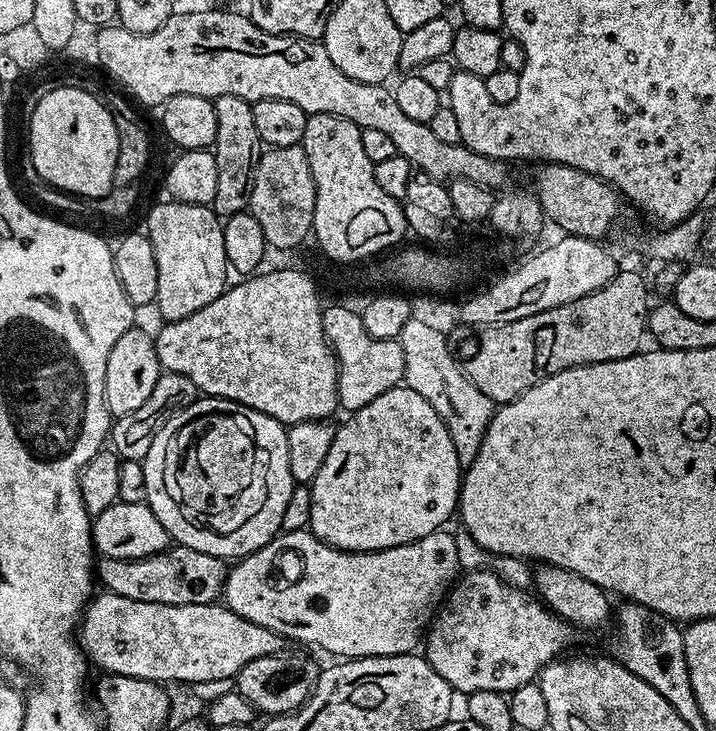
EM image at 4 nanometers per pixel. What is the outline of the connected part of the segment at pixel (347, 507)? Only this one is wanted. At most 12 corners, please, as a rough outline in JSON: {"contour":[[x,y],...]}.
{"contour":[[378,394],[336,428],[308,528],[343,552],[453,519],[462,465],[430,402]]}

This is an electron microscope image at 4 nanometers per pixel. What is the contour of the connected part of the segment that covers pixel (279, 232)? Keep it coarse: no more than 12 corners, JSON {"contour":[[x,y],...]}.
{"contour":[[300,144],[261,151],[247,211],[269,249],[309,239],[315,201]]}

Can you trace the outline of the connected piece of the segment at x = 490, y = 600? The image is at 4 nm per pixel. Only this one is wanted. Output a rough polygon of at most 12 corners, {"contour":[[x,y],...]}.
{"contour":[[491,570],[453,583],[426,659],[457,693],[511,694],[573,625]]}

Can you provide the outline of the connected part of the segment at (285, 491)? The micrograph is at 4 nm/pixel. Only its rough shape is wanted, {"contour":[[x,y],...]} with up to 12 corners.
{"contour":[[217,396],[142,462],[179,547],[243,558],[280,532],[288,429]]}

